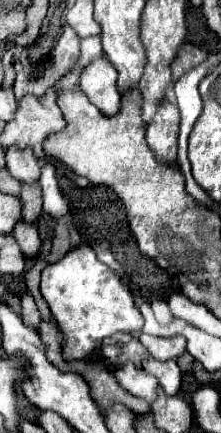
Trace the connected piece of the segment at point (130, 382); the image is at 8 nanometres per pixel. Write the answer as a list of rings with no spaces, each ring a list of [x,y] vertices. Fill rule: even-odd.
[[[119,365],[115,371],[115,379],[119,381],[121,387],[125,387],[135,397],[141,397],[149,403],[157,399],[159,381],[143,373],[143,369],[137,369],[135,365]]]

